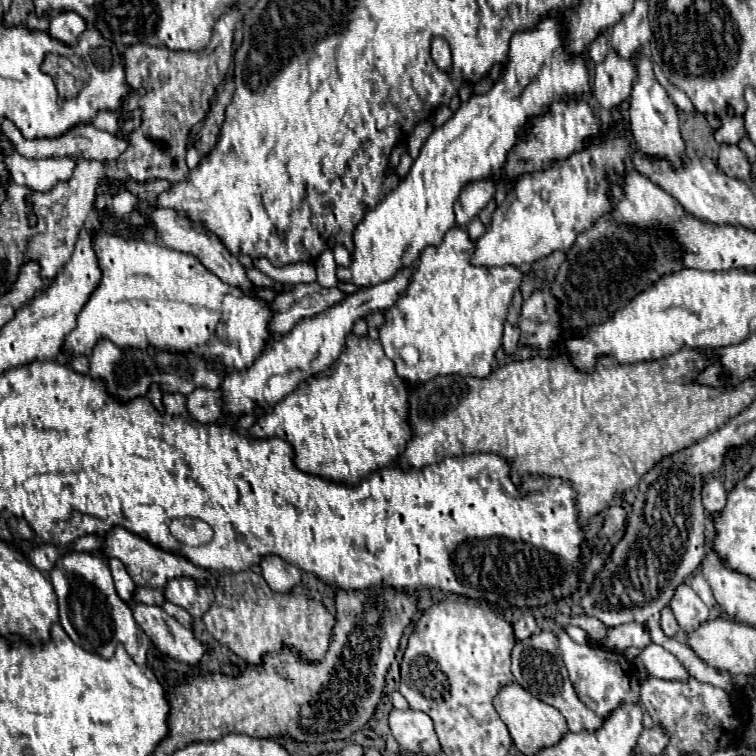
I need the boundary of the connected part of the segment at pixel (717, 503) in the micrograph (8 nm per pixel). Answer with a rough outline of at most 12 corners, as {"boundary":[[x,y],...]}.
{"boundary":[[708,478],[702,486],[702,504],[708,512],[726,504],[720,478]]}

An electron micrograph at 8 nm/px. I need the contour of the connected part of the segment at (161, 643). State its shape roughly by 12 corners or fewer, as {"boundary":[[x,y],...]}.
{"boundary":[[160,606],[134,620],[170,658],[198,666],[208,646]]}

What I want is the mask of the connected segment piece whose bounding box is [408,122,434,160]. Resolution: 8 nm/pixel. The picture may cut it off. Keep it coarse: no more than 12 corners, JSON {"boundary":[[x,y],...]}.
{"boundary":[[420,122],[408,136],[408,154],[416,160],[432,134],[430,122]]}

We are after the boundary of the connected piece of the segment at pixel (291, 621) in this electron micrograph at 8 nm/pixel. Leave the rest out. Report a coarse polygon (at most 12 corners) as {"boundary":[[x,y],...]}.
{"boundary":[[252,570],[220,575],[214,638],[248,664],[326,656],[336,618]]}

